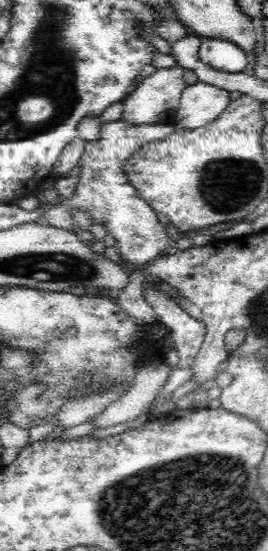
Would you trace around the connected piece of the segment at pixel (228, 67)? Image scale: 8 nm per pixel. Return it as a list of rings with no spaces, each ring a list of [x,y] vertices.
[[[213,38],[201,39],[198,56],[207,66],[232,74],[248,71],[252,63],[237,44]]]

